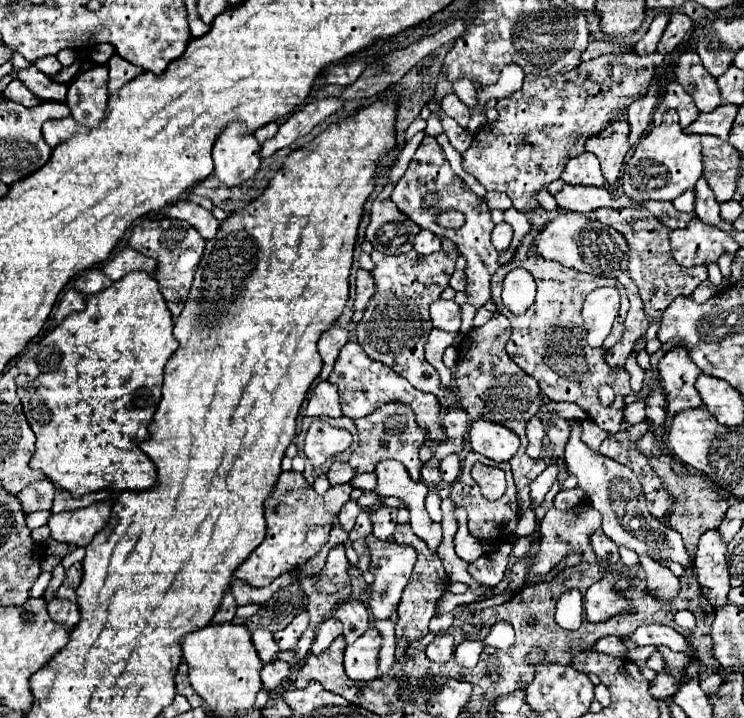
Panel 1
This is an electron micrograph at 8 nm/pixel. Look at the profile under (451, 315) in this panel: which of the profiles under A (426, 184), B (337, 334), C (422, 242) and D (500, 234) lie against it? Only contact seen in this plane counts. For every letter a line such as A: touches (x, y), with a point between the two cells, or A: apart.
A: touches (461, 318)
B: apart
C: apart
D: apart

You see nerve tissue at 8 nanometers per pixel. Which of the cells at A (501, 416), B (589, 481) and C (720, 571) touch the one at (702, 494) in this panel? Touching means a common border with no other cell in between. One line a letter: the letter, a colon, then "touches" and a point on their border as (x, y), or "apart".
A: apart
B: touches (682, 542)
C: touches (698, 541)

